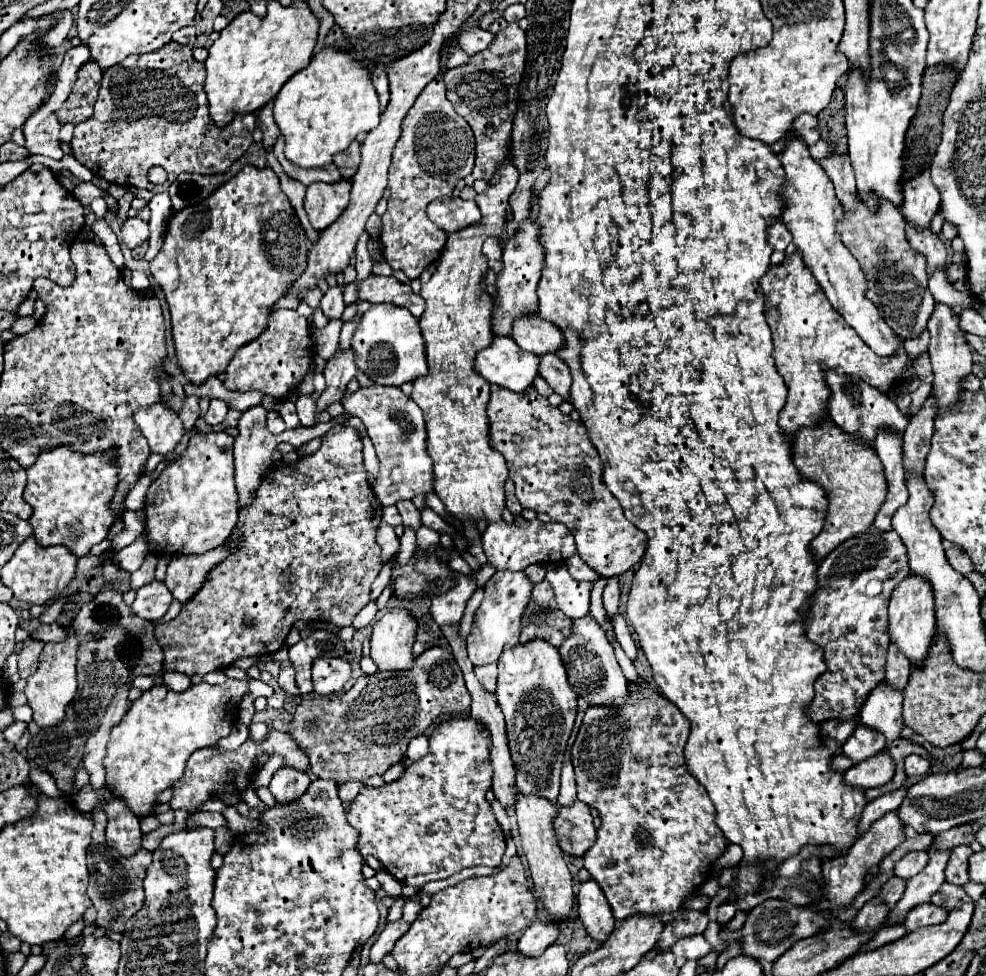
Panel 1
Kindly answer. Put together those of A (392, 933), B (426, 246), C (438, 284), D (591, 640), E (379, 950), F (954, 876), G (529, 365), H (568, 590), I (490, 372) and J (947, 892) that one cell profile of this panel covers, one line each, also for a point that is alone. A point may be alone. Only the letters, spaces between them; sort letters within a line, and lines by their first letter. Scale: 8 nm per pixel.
A E
B
C
D
F
G I
H
J

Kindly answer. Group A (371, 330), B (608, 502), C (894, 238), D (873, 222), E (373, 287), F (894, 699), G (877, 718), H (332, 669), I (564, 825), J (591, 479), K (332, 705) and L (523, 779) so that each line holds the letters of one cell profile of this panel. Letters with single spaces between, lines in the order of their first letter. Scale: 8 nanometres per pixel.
A
B J
C D
E
F G
H
I
K
L

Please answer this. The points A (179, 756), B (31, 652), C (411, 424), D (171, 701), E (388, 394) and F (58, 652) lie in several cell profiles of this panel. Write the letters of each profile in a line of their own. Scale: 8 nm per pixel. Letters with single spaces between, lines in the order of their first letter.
A D
B
C E
F

